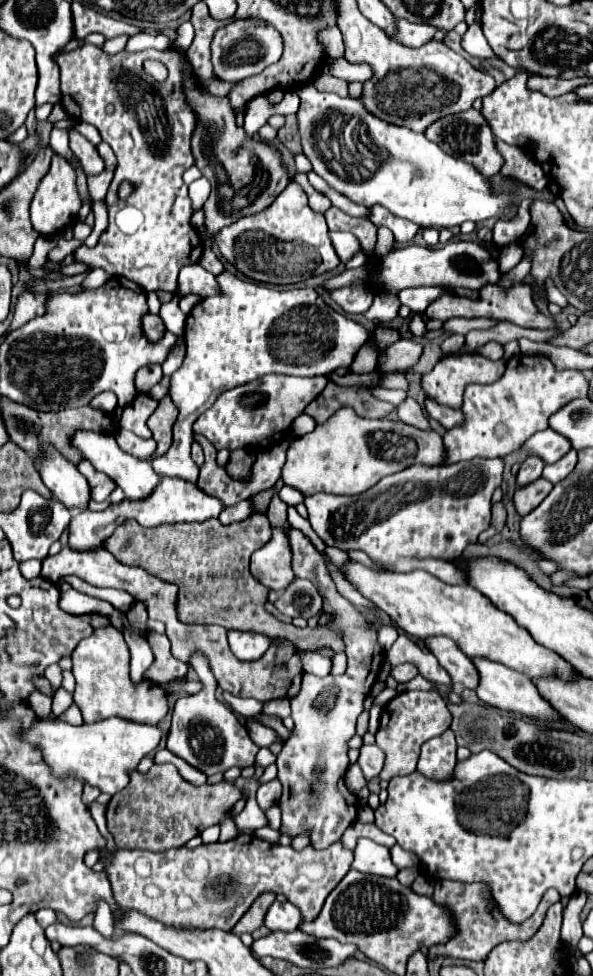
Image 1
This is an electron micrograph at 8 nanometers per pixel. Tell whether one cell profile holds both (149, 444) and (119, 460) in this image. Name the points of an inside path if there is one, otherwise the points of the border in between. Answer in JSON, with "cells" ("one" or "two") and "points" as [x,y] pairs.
{"cells":"two","points":[[114,434],[119,447],[123,451],[133,455],[133,457],[137,457],[137,459],[150,460]]}

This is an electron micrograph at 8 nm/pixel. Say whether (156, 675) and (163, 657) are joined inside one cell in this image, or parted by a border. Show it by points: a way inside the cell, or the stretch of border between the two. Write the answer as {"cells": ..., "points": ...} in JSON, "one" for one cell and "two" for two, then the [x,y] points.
{"cells":"one","points":[[163,668]]}

